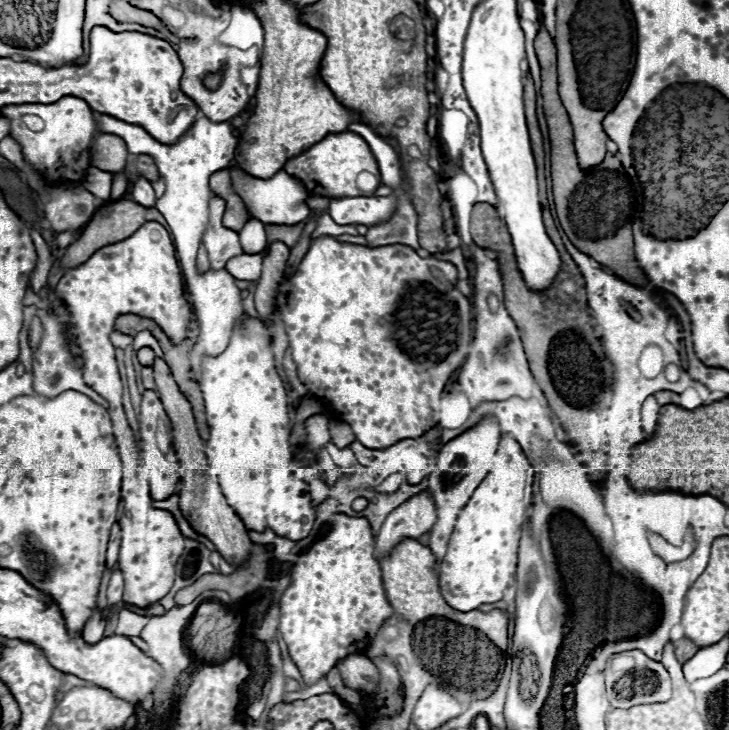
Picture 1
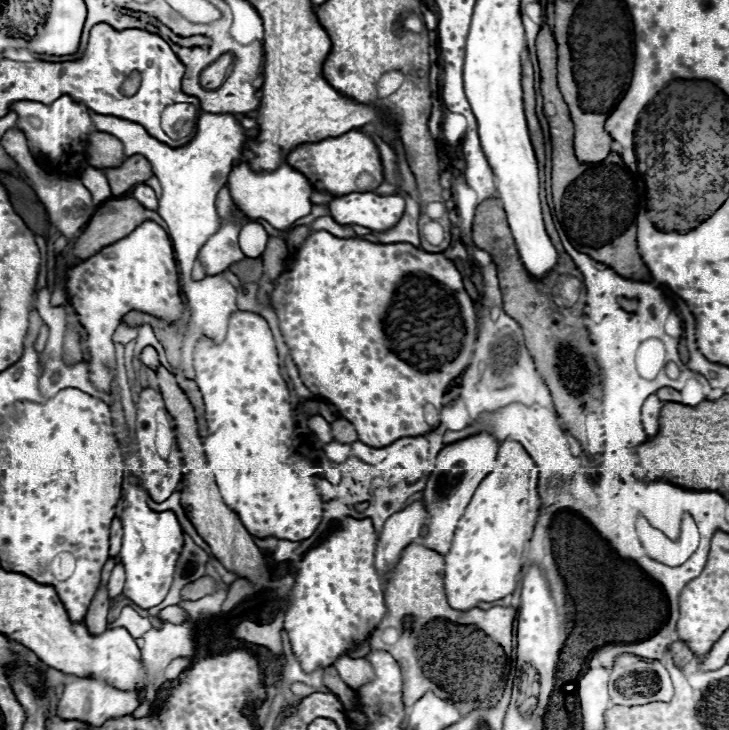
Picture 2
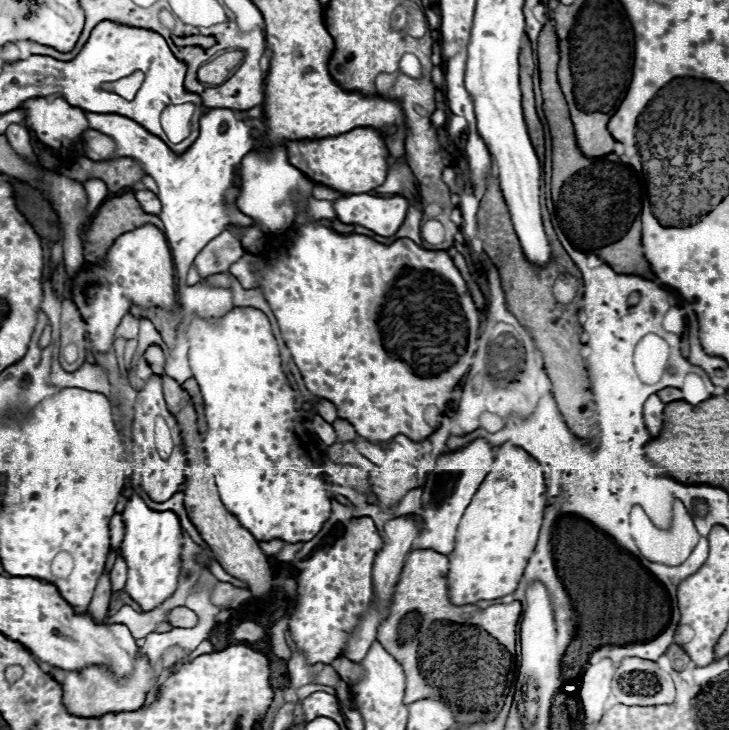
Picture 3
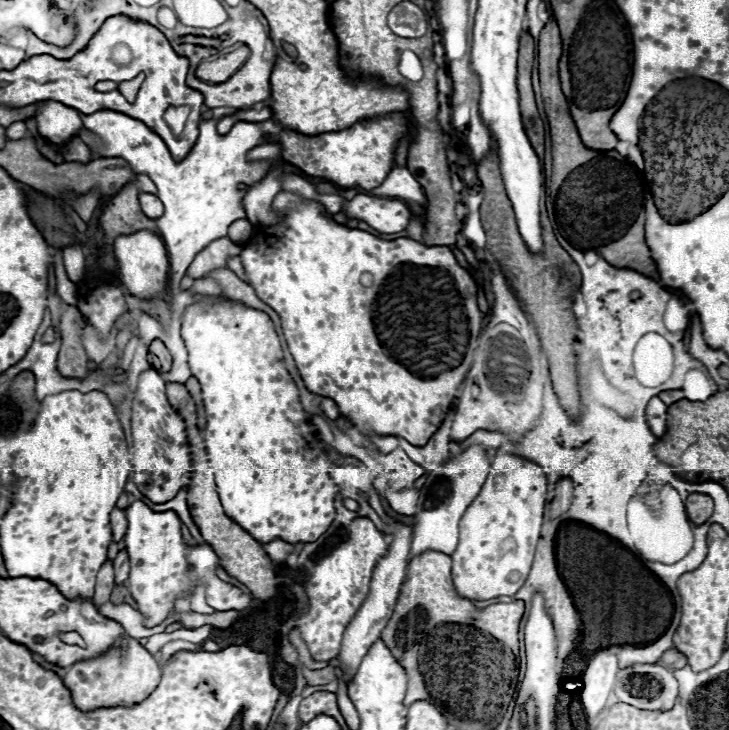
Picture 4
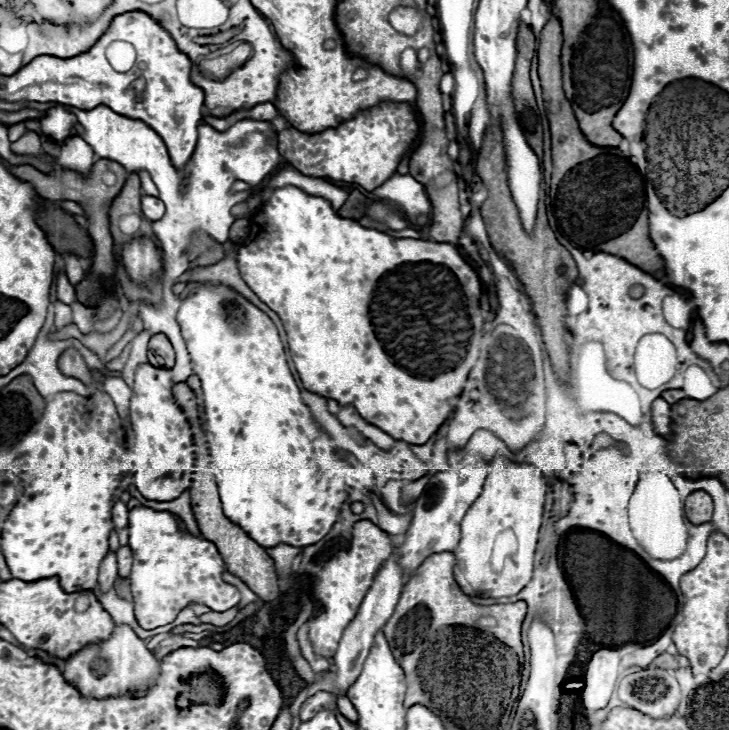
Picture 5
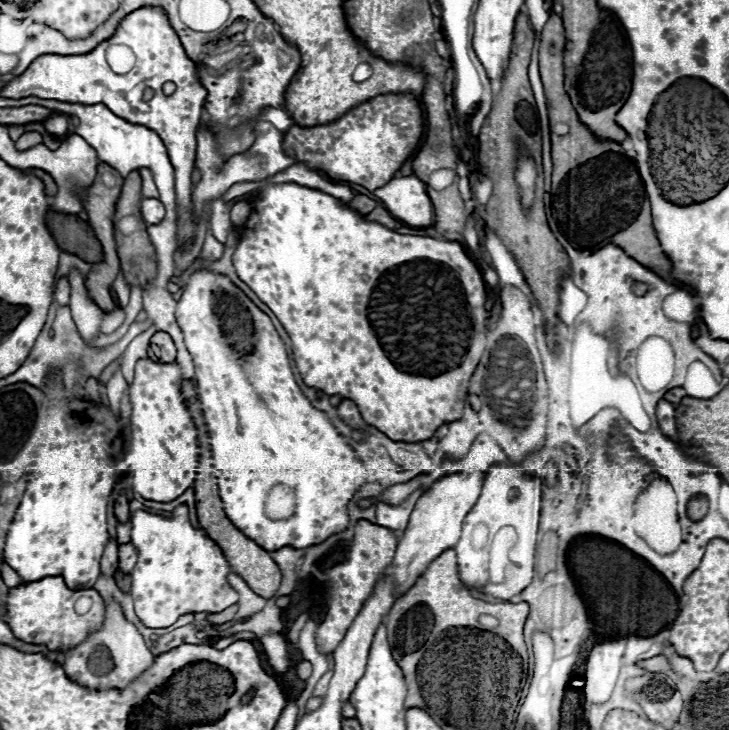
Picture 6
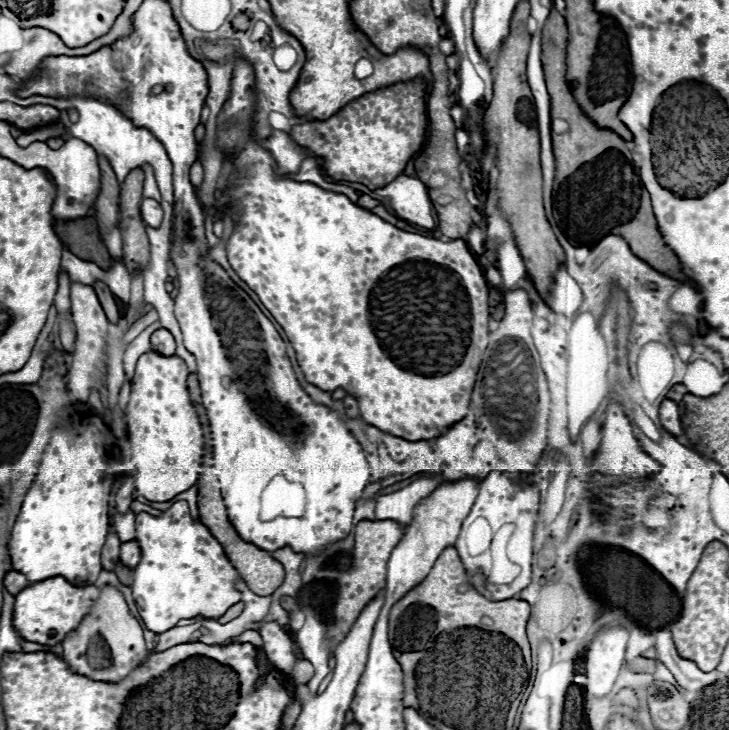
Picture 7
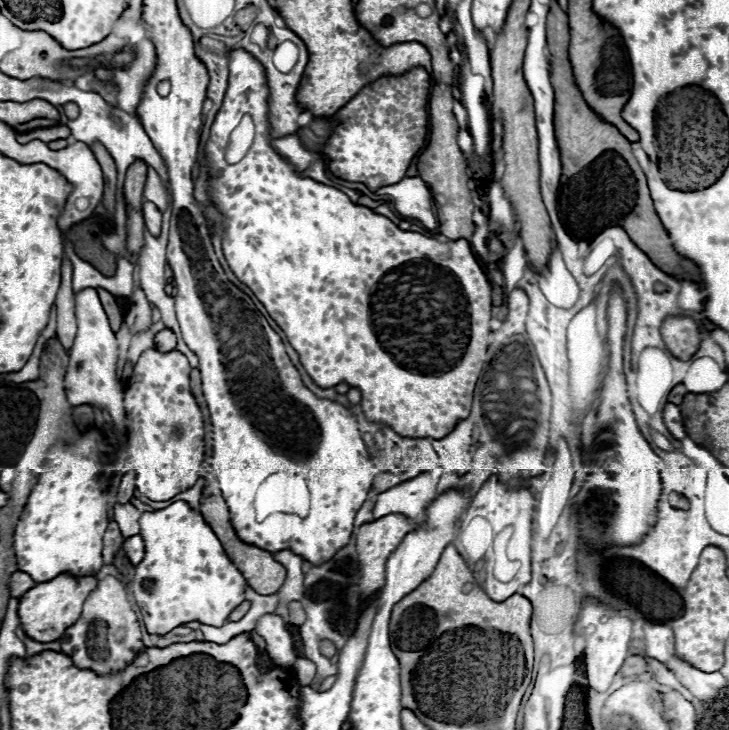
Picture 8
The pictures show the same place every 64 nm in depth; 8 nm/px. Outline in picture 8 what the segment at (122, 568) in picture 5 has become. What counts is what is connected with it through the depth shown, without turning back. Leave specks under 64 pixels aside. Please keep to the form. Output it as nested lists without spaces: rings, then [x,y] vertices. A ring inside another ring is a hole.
[[[136,534],[136,536],[126,538],[126,542],[124,542],[124,552],[126,552],[126,556],[128,556],[128,560],[130,560],[132,564],[142,562],[142,558],[144,558],[144,540],[142,540],[142,536]]]

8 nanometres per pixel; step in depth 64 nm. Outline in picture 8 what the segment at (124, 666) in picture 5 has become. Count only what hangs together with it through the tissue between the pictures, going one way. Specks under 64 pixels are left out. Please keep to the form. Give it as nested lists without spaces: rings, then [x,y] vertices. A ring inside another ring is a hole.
[[[106,576],[98,580],[96,588],[84,602],[82,614],[76,624],[72,624],[60,638],[62,652],[68,654],[76,666],[94,670],[96,674],[114,674],[124,670],[132,658],[142,650],[142,634],[138,618],[128,602],[126,588],[120,576]]]

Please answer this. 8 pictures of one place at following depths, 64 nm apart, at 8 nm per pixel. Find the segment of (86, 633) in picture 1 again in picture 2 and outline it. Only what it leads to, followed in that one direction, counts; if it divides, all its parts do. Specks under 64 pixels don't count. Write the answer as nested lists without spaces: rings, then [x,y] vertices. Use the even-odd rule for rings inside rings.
[[[100,586],[94,594],[94,600],[90,602],[90,608],[88,608],[88,614],[84,618],[86,626],[90,632],[94,634],[100,634],[106,630],[106,614],[108,614],[108,608],[110,608],[110,598],[108,598],[108,588]]]

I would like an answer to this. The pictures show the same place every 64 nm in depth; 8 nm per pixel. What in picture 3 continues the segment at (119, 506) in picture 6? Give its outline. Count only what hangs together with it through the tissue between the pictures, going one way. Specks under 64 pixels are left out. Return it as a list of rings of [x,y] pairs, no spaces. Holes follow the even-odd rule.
[[[114,514],[110,520],[110,538],[112,538],[112,548],[120,548],[120,542],[124,538],[124,522],[122,514]]]

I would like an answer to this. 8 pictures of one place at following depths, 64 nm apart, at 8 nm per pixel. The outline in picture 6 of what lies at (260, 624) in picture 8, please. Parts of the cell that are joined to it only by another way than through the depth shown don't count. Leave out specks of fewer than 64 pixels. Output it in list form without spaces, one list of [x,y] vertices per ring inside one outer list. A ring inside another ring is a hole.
[[[280,632],[266,634],[260,639],[260,642],[264,652],[268,654],[268,662],[278,672],[286,672],[292,666],[290,656],[288,656],[288,640]]]

